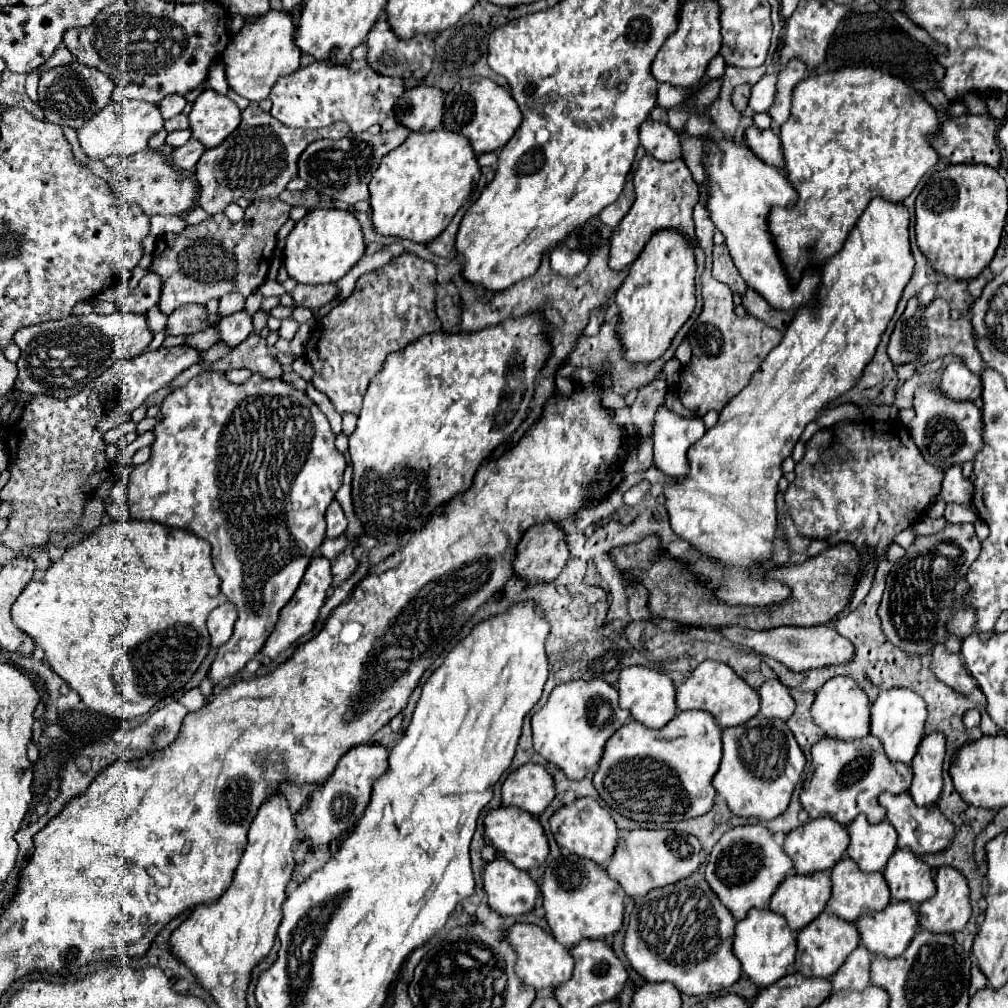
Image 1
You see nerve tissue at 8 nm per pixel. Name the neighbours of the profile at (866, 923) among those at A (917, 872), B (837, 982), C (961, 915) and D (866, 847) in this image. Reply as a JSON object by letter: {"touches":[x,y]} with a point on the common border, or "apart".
{"A":{"touches":[904,901]},"B":{"touches":[865,949]},"C":{"touches":[916,917]},"D":"apart"}

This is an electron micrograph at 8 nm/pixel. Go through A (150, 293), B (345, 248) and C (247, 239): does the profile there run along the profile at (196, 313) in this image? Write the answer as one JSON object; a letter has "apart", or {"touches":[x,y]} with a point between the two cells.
{"A":"apart","B":"apart","C":{"touches":[186,304]}}

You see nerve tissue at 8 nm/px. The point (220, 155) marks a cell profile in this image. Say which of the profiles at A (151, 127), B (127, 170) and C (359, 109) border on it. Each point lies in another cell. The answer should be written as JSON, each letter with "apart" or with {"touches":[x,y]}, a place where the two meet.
{"A":"apart","B":{"touches":[198,188]},"C":{"touches":[309,128]}}

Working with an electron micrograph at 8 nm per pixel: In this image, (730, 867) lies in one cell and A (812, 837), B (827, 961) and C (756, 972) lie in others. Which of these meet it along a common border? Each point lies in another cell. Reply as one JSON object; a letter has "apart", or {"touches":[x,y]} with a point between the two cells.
{"A":{"touches":[787,855]},"B":"apart","C":{"touches":[749,910]}}

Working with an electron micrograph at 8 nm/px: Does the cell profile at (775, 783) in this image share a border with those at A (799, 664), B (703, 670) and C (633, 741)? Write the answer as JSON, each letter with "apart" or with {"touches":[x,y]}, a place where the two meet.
{"A":"apart","B":{"touches":[741,722]},"C":{"touches":[719,764]}}

